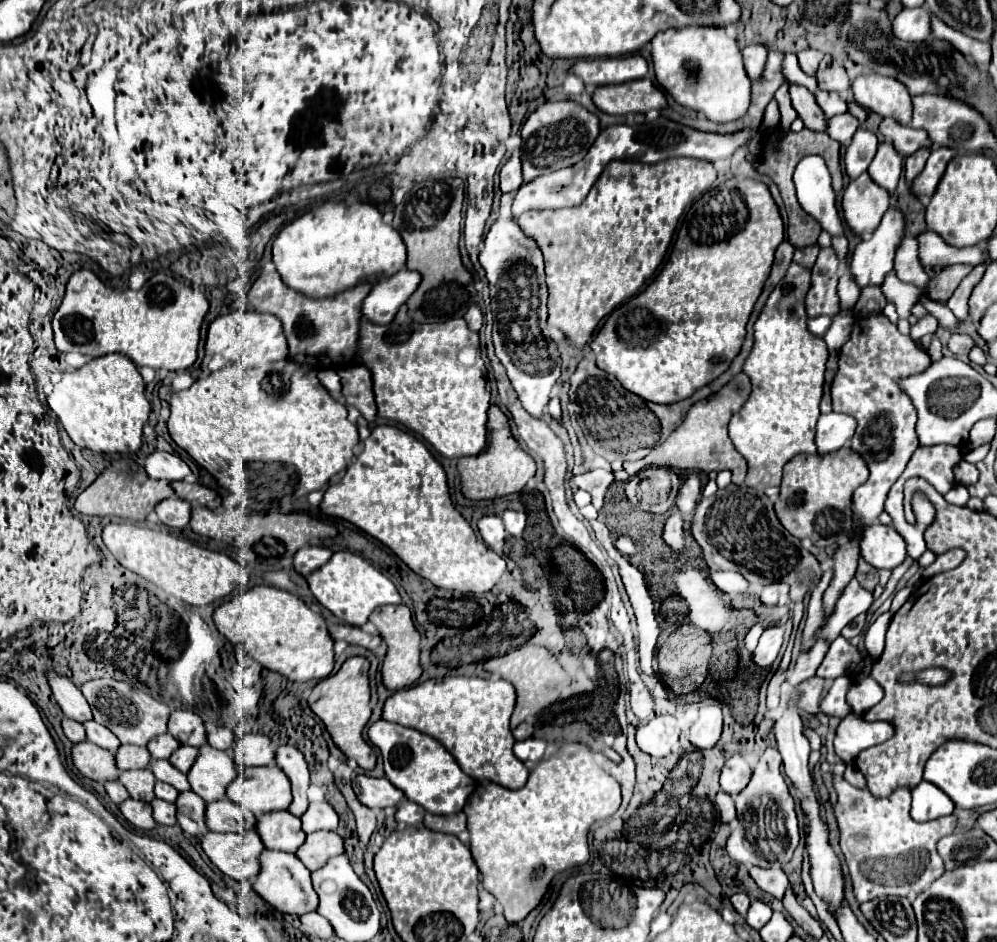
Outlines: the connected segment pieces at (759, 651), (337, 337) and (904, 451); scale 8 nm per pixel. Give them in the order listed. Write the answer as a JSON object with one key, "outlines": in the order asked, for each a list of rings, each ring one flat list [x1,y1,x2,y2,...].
{"outlines":[[[774,627,764,629,764,633,760,637,760,643,758,643,756,651,752,653,752,661,758,667,770,667,778,657,778,651,782,647,782,637,784,637,782,629,774,629]],[[274,271,274,273,262,273,254,281,248,293,248,301,256,311,272,313,282,321,290,347,290,359,298,363,302,361,310,363,316,369,338,369,358,361,358,357,354,357,354,347,358,341,358,327,362,319,360,307,370,287,372,287,370,283,360,283,334,297,314,299,284,285,280,275]],[[884,313,856,317,856,323,852,325,850,339,844,343,844,347,840,351,838,373,832,383,832,407,834,407,834,411,852,415,858,421,854,439,850,439,850,447,854,451,858,451,864,457,864,461,868,463,870,477,862,487,858,487,854,491,852,509,854,509,854,517,858,521,862,521,864,525,872,525,878,521,878,515,884,511,884,501,886,501,886,495,888,495,892,483,902,475,902,471,906,469,906,463,910,461,912,453,920,445,918,435,914,431,914,425,916,425,914,403,910,403,910,397,902,391,900,381,910,375,918,375,922,371,926,371,926,367,930,367,930,363,932,363,932,359,928,357,928,353,924,349,920,349,912,341,910,335,902,335,898,331,898,327,894,323,890,323]]]}

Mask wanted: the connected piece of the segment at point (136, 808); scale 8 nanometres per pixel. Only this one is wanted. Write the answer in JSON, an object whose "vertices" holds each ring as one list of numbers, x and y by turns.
{"vertices":[[126,799,122,805,118,805,120,813,124,815,124,819,128,823,132,823,134,827,138,829,144,829,144,831,150,831,154,829,156,821,152,817,152,811,150,811,150,803,144,803,144,801,134,801,134,799]]}

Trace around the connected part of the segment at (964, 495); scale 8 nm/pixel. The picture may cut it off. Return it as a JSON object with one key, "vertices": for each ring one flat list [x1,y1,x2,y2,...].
{"vertices":[[956,485,944,496,944,498,948,501,948,503,965,506,970,498,970,495,965,486]]}

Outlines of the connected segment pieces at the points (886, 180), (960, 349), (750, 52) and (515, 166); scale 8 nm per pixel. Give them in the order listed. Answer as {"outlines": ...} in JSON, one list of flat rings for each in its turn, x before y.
{"outlines":[[[884,141,878,145,878,153,872,159,868,173,880,187,888,189,890,193,896,189,902,173,902,157,898,155,898,151,894,151,892,143]],[[952,333,950,341,948,341,948,349,954,355,968,355,972,347,974,347,974,341,968,335,962,335,962,333]],[[750,45,750,47,742,49,744,69,746,69,750,79,758,79,762,75,762,69,764,69,764,63,766,63,766,55,768,55,768,49,762,47,762,45]],[[512,157,506,161,506,165,500,169,500,189,502,193,516,191,522,185,522,169,520,169,520,159]]]}

